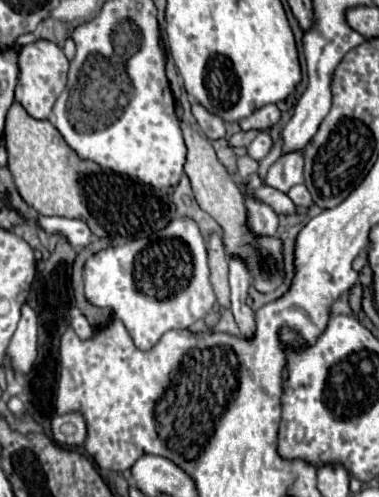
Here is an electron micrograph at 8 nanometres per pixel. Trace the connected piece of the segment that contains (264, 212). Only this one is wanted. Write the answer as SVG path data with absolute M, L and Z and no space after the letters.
M245 197L245 199L247 199L247 225L249 225L249 231L255 237L273 237L277 233L277 227L279 227L277 213L269 205L259 203L253 197Z

